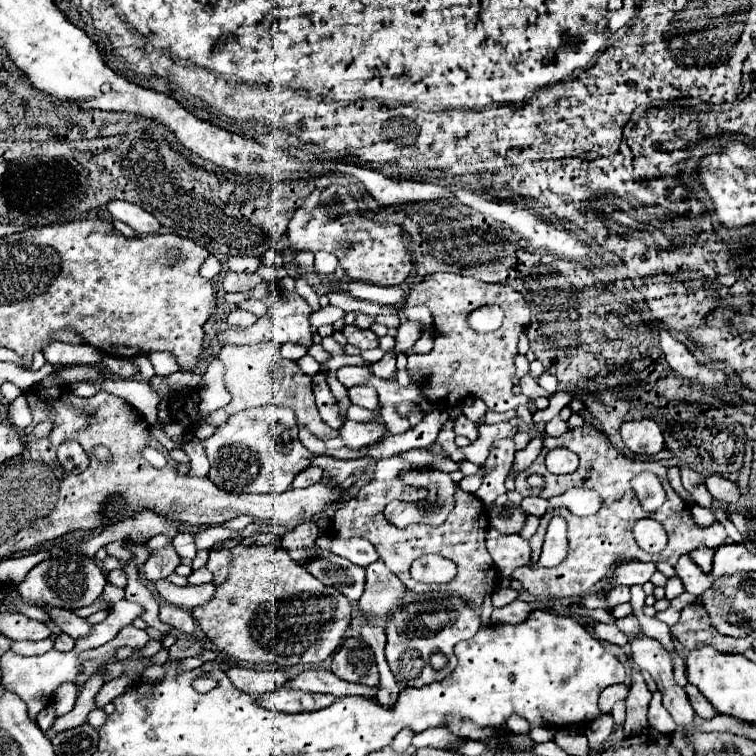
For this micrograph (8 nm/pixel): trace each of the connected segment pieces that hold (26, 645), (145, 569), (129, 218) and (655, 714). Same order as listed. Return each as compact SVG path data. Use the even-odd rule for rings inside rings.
M43 639L43 641L15 641L11 645L11 649L19 655L43 655L47 651L53 649L53 641L51 639Z
M165 547L165 549L157 549L149 555L149 559L143 563L141 567L141 573L147 581L159 581L159 579L165 579L169 577L175 567L179 565L179 557L177 553L173 551L173 547Z
M111 201L107 205L107 211L113 215L113 219L127 223L133 231L137 231L137 235L155 235L161 229L159 221L151 213L129 201Z
M658 690L653 694L649 703L647 717L649 726L661 733L671 734L677 727L669 712L663 707L662 694Z

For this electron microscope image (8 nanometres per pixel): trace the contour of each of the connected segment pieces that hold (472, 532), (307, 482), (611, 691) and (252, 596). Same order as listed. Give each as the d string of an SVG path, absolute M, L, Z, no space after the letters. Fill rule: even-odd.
M399 457L379 459L377 469L375 469L375 477L359 489L357 497L351 497L351 499L343 501L339 505L339 509L335 511L335 515L331 519L333 535L339 537L339 539L363 537L363 539L371 541L374 547L376 546L376 551L385 565L401 579L408 589L415 591L417 595L429 595L429 593L433 593L433 597L459 595L461 599L465 599L473 607L481 607L485 595L495 591L499 587L499 581L501 581L501 575L495 569L489 551L485 549L485 533L487 533L487 527L489 527L485 507L455 507L451 511L447 523L443 523L439 527L431 527L431 525L425 525L425 523L415 523L415 525L409 525L403 531L395 529L393 525L389 525L383 519L383 509L391 499L397 499L403 493L413 491L413 487L407 487L397 479L399 473L411 471L411 469L421 469L421 467L405 463ZM425 553L443 555L443 557L451 559L453 563L457 563L457 569L459 569L457 577L447 585L421 585L421 583L415 583L410 576L410 567L417 557L421 557Z
M307 467L305 471L301 471L299 475L295 475L293 479L293 489L305 489L305 487L311 487L315 483L319 483L323 477L323 471L319 467Z
M625 683L607 687L607 689L601 693L601 697L599 697L599 709L601 709L601 713L609 713L611 707L613 707L617 701L627 699L627 695L629 695L629 687L627 687Z
M237 545L231 549L229 579L215 589L209 603L195 607L193 617L203 633L227 655L245 663L277 663L287 665L319 665L339 647L351 621L349 599L319 583L313 575L307 575L303 567L289 559L289 551L281 545L245 547Z

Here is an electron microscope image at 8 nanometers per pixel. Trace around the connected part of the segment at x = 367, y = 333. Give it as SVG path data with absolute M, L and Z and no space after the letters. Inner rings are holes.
M345 325L343 335L347 343L359 347L359 349L373 349L377 347L377 335L371 329L359 329L355 325Z

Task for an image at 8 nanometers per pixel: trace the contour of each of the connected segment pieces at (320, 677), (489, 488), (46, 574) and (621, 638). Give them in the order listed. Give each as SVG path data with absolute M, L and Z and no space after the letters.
M307 669L303 673L297 673L291 677L291 683L285 683L285 689L297 689L297 691L311 691L311 693L331 693L335 697L347 697L347 695L363 695L363 697L375 697L377 689L349 683L333 675L329 669Z
M501 439L501 441L495 441L491 445L489 457L481 465L481 469L485 471L485 477L483 477L479 491L475 493L485 505L491 505L499 495L503 495L507 491L505 489L505 477L511 469L515 451L513 439Z
M65 553L61 557L53 557L47 561L41 561L35 569L27 573L23 583L17 585L19 597L23 603L31 603L41 607L43 603L49 607L59 609L79 609L91 605L107 585L107 578L103 570L99 568L93 559L77 555L77 553Z
M593 623L593 631L599 639L603 641L609 641L609 643L615 643L615 645L625 645L629 639L615 627L615 625L605 625L605 623Z

